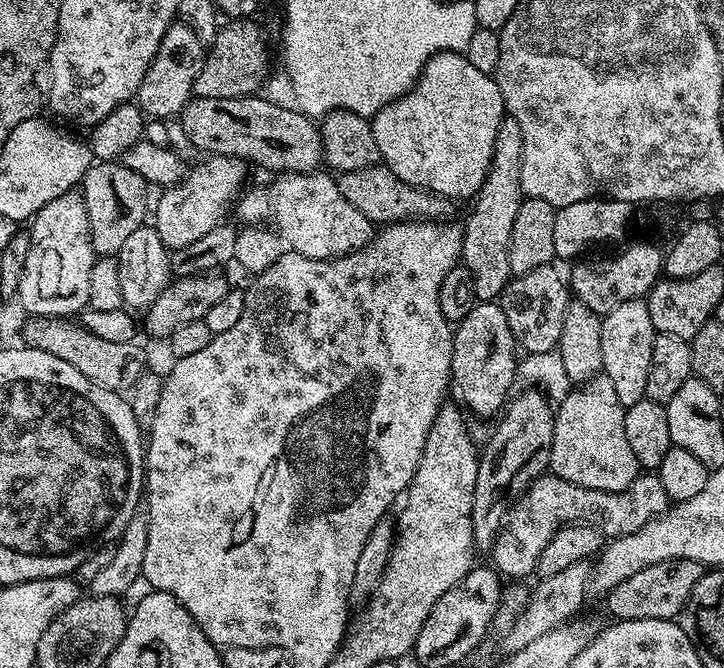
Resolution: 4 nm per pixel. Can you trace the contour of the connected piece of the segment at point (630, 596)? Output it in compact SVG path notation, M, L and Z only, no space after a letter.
M667 560L654 566L646 566L638 570L638 574L626 578L626 582L618 582L618 586L614 586L614 590L607 593L608 608L616 620L676 620L690 598L690 590L694 590L694 582L698 582L698 578L705 571L705 565L693 560Z

